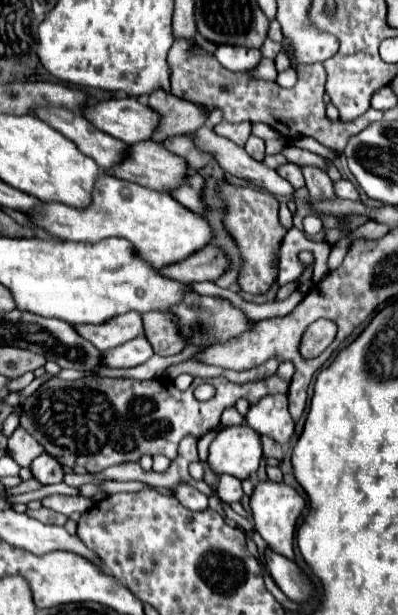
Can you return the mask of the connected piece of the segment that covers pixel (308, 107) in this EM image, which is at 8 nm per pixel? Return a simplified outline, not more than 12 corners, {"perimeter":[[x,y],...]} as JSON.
{"perimeter":[[176,39],[172,93],[228,123],[266,123],[286,139],[344,151],[382,119],[330,121],[322,63],[294,63],[292,89],[230,73]]}

